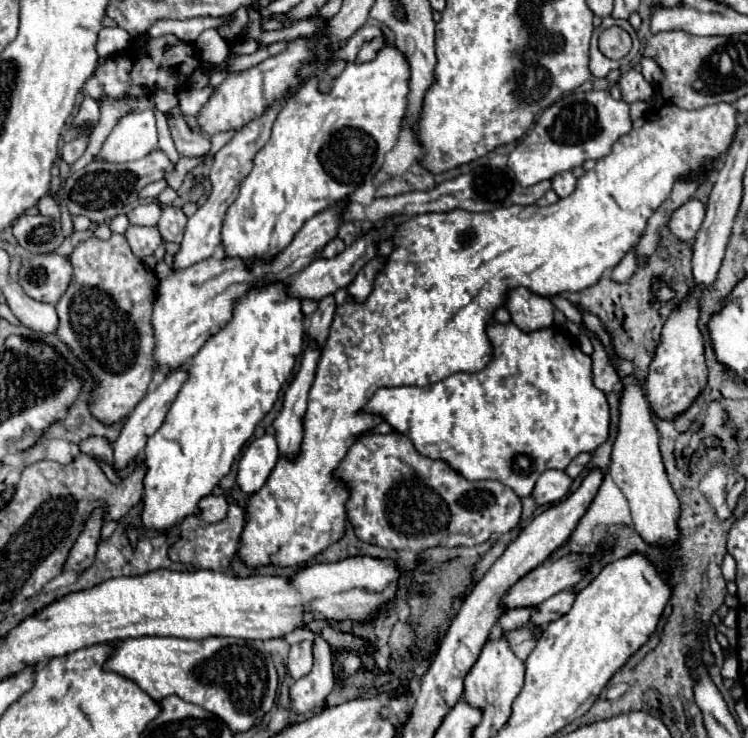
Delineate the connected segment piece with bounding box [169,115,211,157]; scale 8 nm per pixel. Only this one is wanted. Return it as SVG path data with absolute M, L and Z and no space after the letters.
M181 115L169 117L169 129L179 153L187 153L187 157L203 157L209 153L211 149L209 137L203 137L201 133L191 131Z

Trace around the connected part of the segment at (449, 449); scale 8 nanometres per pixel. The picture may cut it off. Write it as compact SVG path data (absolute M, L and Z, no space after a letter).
M491 321L487 325L487 335L489 335L489 341L491 341L491 361L487 363L485 369L477 371L477 373L455 373L439 383L433 383L433 385L427 385L427 387L383 387L379 389L371 399L369 403L361 409L361 413L367 413L367 415L377 415L381 417L383 421L387 421L395 431L407 435L411 439L411 443L415 445L415 449L423 455L423 457L429 457L429 459L441 459L445 463L449 463L459 475L463 475L465 479L469 481L477 481L477 479L495 479L495 481L501 481L503 485L511 487L519 497L529 497L533 493L533 487L535 487L535 481L537 477L547 471L547 469L565 469L579 453L591 453L595 451L603 441L607 441L609 437L609 403L607 403L607 397L603 391L599 391L595 385L593 385L593 371L591 371L591 357L581 353L579 345L571 339L567 339L557 327L545 327L545 329L537 329L537 331L531 331L531 333L525 333L521 331L515 323L507 323L507 325L501 325L497 321Z

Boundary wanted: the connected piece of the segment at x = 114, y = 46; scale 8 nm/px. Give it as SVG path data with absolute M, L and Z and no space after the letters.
M105 27L99 31L97 39L97 55L99 57L111 57L115 53L121 53L129 47L129 33L119 27Z

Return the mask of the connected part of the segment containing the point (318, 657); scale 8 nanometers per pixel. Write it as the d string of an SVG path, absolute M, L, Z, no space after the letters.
M311 619L311 621L303 623L301 627L315 635L315 639L313 639L315 665L313 665L309 675L305 675L293 683L293 687L291 687L291 709L301 713L301 715L307 715L325 703L325 697L333 691L335 681L333 681L331 647L321 637L327 623L321 619Z

